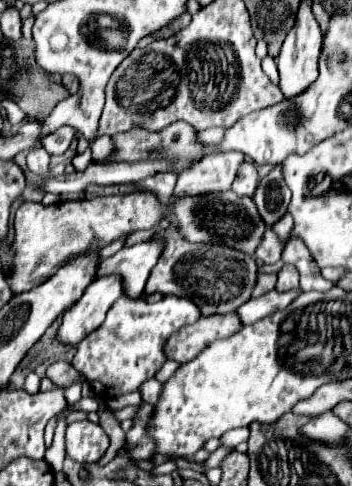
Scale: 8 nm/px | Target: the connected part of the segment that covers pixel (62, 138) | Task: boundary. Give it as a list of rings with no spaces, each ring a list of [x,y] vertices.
[[[60,127],[56,129],[52,135],[42,139],[42,147],[50,153],[50,155],[64,155],[68,145],[74,141],[74,127]]]

